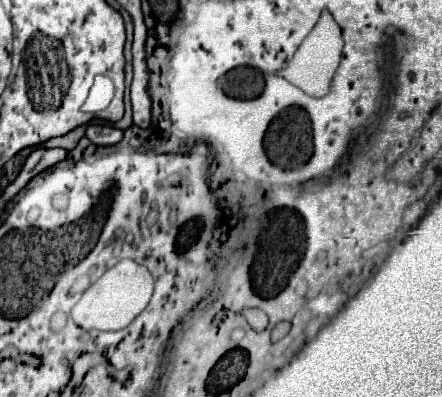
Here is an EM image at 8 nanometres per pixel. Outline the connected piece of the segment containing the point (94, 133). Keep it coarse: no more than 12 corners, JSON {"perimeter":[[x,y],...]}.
{"perimeter":[[86,125],[94,145],[116,145],[122,130],[110,125]]}

